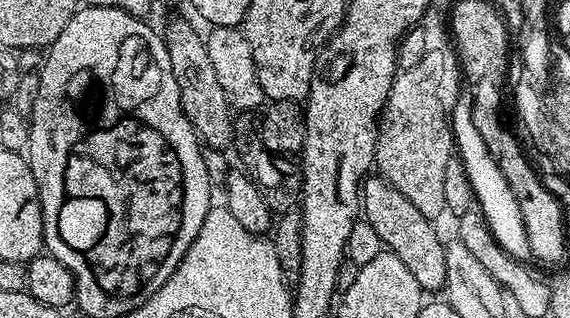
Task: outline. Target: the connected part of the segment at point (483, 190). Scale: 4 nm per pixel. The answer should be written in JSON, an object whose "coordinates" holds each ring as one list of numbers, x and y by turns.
{"coordinates":[[466,88,461,89,452,111,452,135,459,158,466,166,467,178,470,179,471,188,474,190,478,210,490,226,495,240,516,260,529,261,533,255,518,200,511,193,510,186,507,185,506,178,502,175,502,170,498,168,497,160,490,154,486,142,475,129,472,94]]}

